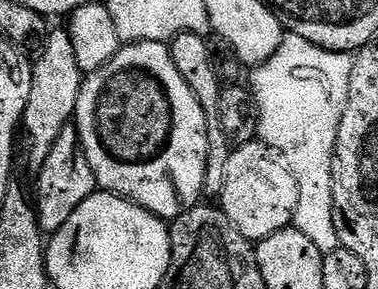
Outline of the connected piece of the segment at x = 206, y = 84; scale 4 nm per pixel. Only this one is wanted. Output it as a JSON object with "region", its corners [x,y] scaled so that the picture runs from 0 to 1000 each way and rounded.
{"region":[[[476,114],[466,131],[447,138],[444,159],[455,183],[455,211],[466,211],[466,239],[476,239],[476,266],[487,266],[487,280],[497,280],[508,322],[519,322],[519,349],[529,349],[529,363],[540,377],[550,502],[556,505],[545,561],[542,671],[548,678],[566,675],[566,682],[585,678],[593,654],[593,585],[603,585],[603,543],[614,502],[593,474],[593,446],[582,446],[582,322],[590,291],[561,225],[556,152],[537,125],[519,114]]]}

